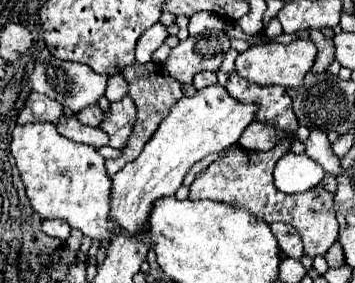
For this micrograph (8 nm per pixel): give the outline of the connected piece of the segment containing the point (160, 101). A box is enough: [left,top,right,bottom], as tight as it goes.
[106,63,182,177]

